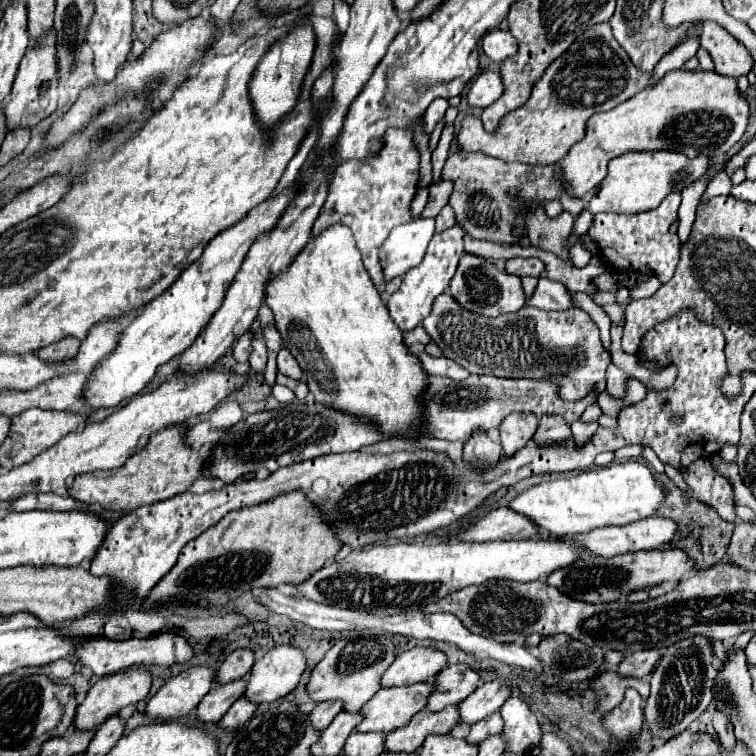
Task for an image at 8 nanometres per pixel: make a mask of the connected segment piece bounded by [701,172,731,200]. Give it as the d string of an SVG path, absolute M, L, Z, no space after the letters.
M719 172L711 184L707 186L705 194L701 200L707 200L707 198L713 198L713 196L719 196L719 194L729 194L731 192L731 176L727 172Z

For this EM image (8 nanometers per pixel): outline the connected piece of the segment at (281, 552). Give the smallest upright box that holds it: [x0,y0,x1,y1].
[147,490,343,606]

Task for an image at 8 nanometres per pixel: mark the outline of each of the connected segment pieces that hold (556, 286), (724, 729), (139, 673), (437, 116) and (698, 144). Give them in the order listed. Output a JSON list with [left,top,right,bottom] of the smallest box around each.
[[527,278,575,310],[713,712,735,750],[75,668,151,730],[423,98,447,132],[555,70,749,198]]

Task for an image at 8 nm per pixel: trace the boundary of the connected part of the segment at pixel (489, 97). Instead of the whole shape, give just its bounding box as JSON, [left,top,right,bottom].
[467,72,503,108]

